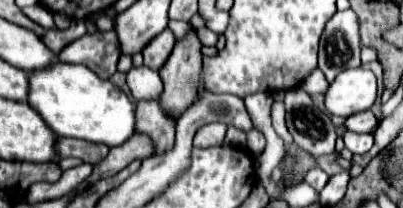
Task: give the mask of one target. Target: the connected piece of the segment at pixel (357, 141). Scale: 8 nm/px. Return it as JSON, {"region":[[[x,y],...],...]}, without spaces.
{"region":[[[346,132],[344,144],[352,154],[364,154],[372,148],[372,134],[356,134],[356,132]]]}

